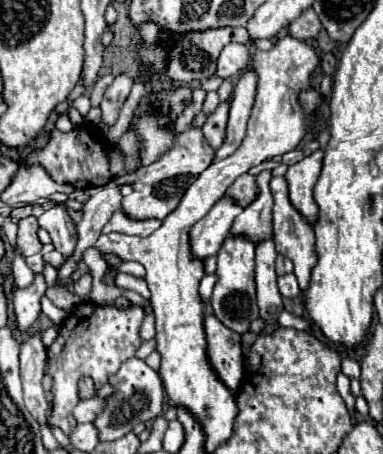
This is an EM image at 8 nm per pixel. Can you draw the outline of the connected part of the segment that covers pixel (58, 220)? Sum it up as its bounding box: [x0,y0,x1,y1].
[39,206,77,256]

